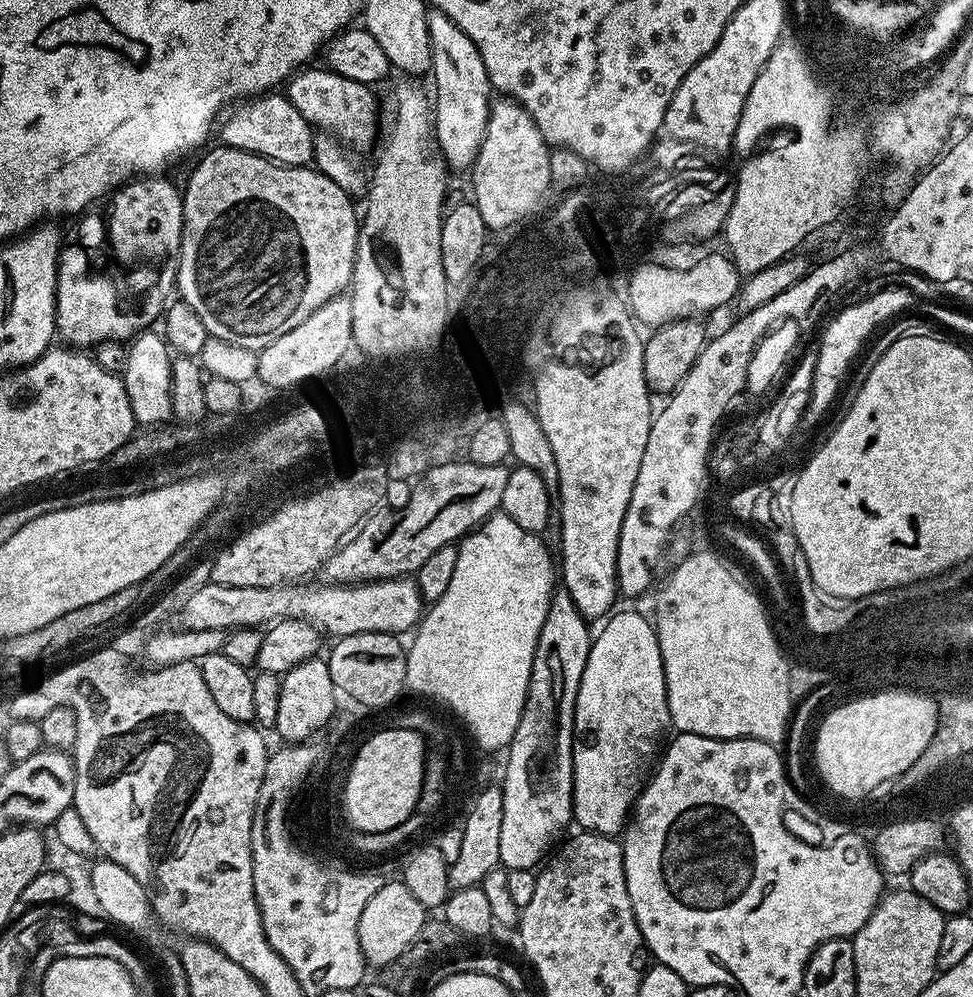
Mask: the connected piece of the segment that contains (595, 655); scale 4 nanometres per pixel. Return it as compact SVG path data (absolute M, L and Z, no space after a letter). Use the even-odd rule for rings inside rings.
M613 611L604 629L595 633L578 686L572 727L572 818L583 831L619 837L658 756L656 740L670 728L668 687L653 621L640 612Z

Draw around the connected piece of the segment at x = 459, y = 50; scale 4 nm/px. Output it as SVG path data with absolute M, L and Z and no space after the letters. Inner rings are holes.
M434 7L428 9L428 33L432 51L430 79L436 83L436 96L434 92L436 141L449 169L468 170L478 158L478 150L486 134L486 122L490 118L494 89L486 66L482 62L482 54L478 54L478 46L470 42L468 35L449 16Z

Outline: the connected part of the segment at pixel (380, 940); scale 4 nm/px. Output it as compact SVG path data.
M396 878L381 883L380 889L366 902L362 918L358 918L358 942L369 965L381 966L401 959L404 951L422 936L426 927L426 909L410 890L406 890L403 879Z

